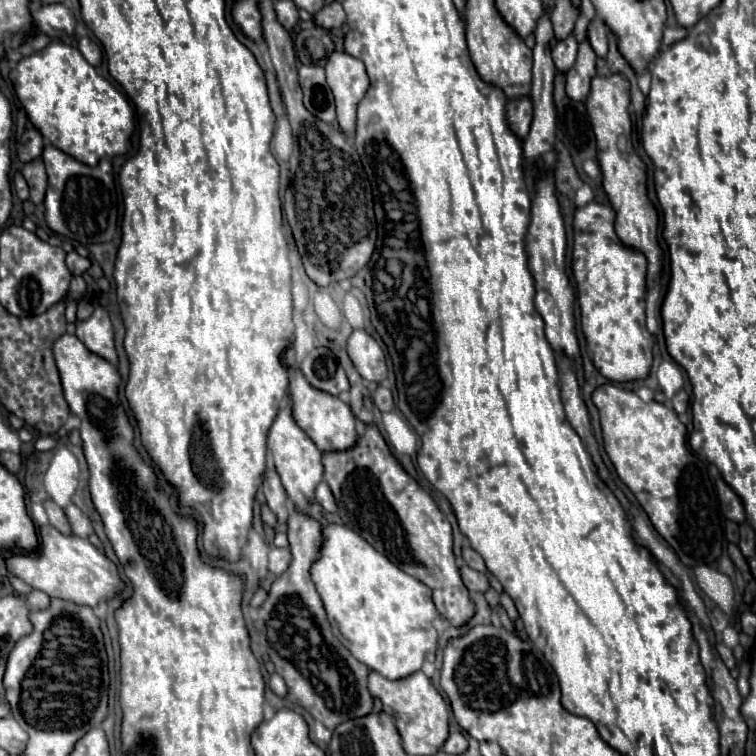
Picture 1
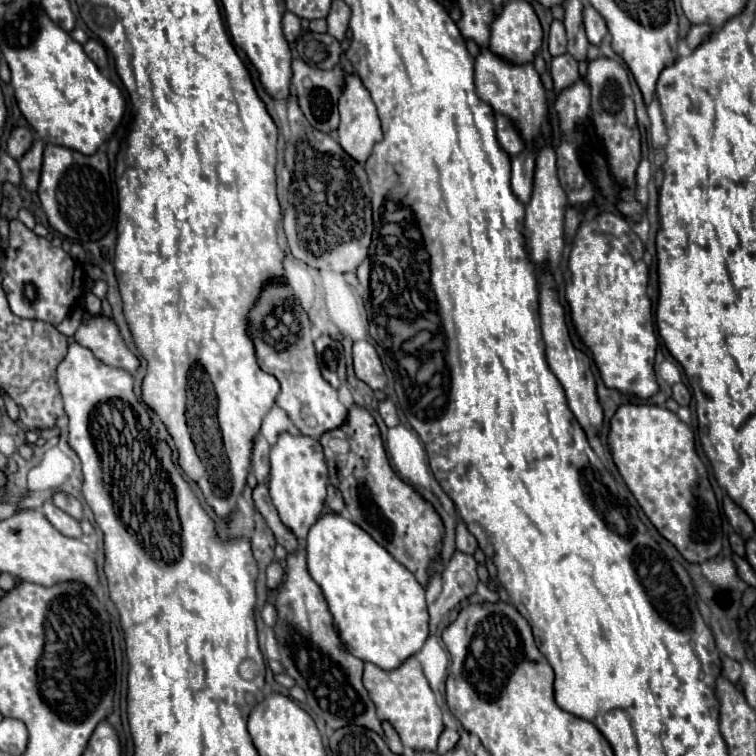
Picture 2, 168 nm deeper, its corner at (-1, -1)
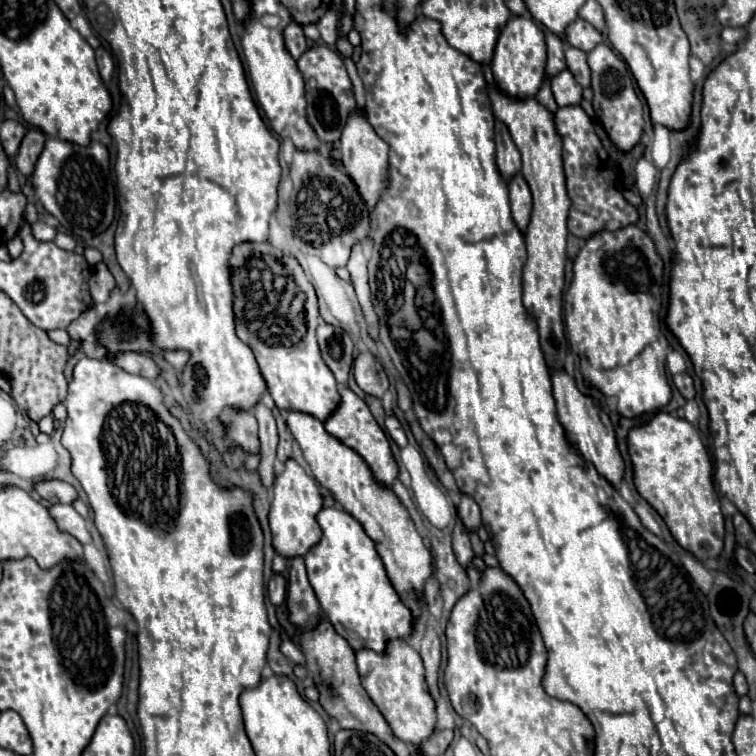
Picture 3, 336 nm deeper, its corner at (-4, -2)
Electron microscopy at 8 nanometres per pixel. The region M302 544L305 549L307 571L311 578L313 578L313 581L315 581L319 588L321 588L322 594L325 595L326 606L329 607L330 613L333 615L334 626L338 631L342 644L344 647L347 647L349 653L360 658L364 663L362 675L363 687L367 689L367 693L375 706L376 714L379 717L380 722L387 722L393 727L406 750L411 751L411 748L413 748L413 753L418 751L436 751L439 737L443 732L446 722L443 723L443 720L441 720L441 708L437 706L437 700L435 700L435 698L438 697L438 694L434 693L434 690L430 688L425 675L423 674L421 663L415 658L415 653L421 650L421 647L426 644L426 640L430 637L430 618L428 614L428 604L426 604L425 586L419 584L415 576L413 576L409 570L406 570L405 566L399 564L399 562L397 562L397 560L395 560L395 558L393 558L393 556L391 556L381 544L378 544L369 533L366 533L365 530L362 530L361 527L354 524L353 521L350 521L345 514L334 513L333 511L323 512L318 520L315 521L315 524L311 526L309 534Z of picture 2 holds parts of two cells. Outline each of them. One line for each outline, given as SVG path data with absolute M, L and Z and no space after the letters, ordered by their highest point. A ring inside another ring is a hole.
M325 511L311 526L304 542L307 571L325 595L342 644L361 661L371 662L382 670L394 670L409 656L421 650L430 637L428 604L424 585L406 570L369 533L350 521L345 514Z
M409 656L394 670L382 670L371 662L364 662L363 687L367 689L380 722L387 722L393 727L406 750L436 751L438 740L446 722L441 720L441 708L437 706L438 694L430 688L421 663L414 656Z

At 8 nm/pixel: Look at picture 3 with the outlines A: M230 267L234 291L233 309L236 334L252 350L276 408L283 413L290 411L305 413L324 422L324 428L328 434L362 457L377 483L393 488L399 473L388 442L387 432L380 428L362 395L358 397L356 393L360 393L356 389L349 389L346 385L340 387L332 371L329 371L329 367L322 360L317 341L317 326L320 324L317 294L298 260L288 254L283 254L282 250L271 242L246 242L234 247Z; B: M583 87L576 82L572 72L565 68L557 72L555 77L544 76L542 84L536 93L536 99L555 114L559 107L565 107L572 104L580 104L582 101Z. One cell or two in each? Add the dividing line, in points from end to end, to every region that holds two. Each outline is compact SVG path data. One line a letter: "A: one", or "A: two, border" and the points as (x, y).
A: two, border (340, 387), (338, 389), (339, 403), (324, 422)
B: two, border (551, 78), (551, 93), (559, 106)

